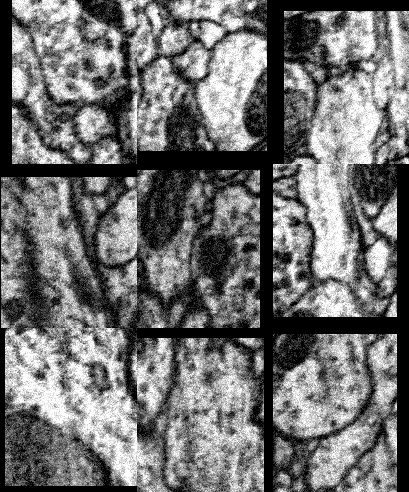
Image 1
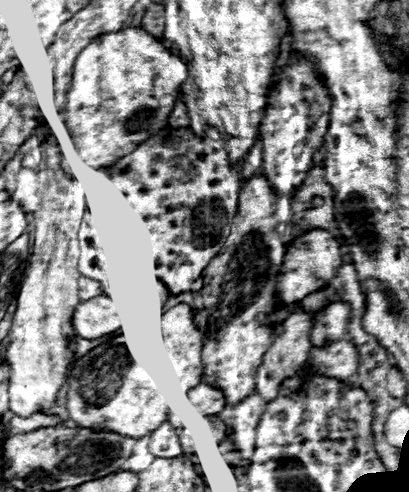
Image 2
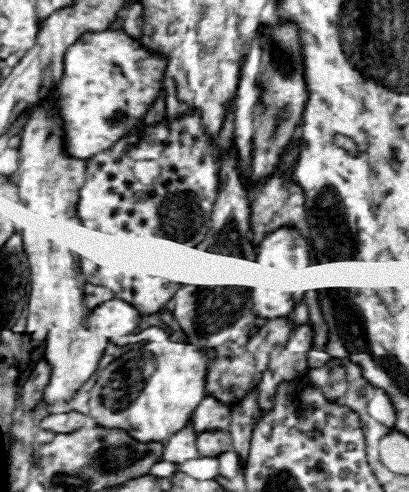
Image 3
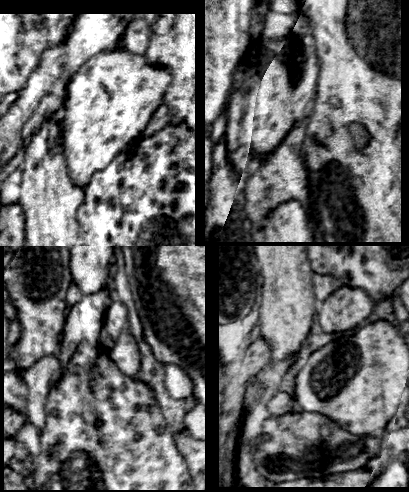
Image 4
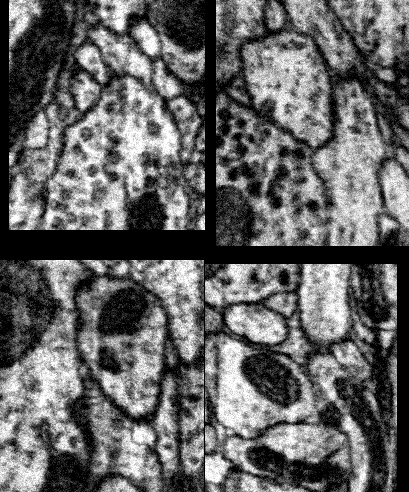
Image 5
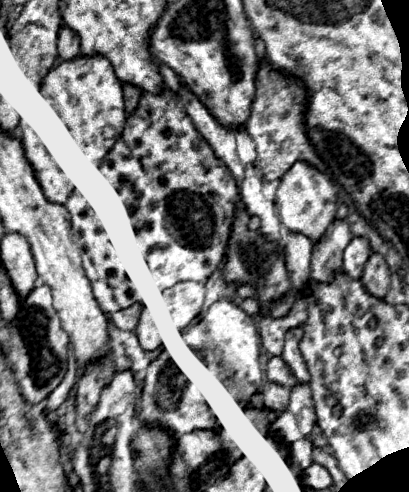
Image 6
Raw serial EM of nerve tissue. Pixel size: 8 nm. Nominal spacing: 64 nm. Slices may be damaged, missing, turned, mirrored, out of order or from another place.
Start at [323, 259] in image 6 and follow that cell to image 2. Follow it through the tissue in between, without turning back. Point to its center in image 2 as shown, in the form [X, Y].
[277, 366]

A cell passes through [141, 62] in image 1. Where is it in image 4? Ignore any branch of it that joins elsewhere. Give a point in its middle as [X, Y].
[42, 379]

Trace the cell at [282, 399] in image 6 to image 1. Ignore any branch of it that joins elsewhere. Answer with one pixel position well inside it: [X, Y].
[174, 40]

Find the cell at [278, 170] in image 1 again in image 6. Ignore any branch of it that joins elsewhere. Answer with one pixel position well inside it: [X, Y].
[175, 309]

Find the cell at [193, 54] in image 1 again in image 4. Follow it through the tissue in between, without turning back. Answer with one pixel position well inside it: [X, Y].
[11, 390]

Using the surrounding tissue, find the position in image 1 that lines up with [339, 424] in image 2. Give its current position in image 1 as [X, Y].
[74, 76]

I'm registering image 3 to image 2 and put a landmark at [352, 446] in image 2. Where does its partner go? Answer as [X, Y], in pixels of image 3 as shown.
[344, 468]

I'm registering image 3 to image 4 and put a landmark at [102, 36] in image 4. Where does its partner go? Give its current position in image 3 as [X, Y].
[104, 10]

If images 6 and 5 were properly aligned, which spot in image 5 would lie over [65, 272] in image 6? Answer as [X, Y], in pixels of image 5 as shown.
[349, 207]

